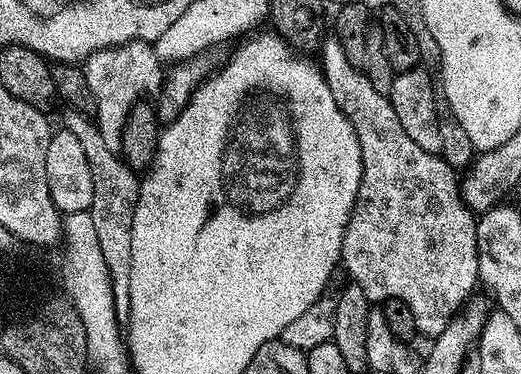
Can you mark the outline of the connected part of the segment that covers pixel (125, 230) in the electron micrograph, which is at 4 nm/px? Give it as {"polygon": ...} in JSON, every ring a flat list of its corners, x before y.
{"polygon":[[71,108,63,112,63,129,70,131,78,139,78,144,82,144,86,161,90,164,90,177,94,179,94,200,90,213,98,235,98,245,102,248,102,256,106,259,106,268,110,272,116,318,124,324,127,323,130,312,130,228,134,225,140,178,137,171,131,170,119,153,107,146,106,140,102,140,99,126,89,115]]}

